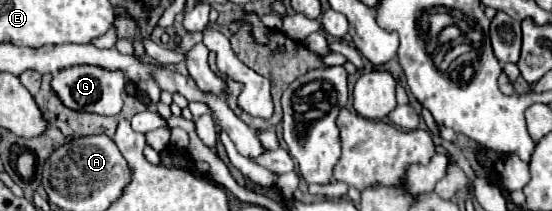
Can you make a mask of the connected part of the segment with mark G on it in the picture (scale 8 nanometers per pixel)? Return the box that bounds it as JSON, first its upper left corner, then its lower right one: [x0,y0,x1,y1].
[53,66,125,116]

